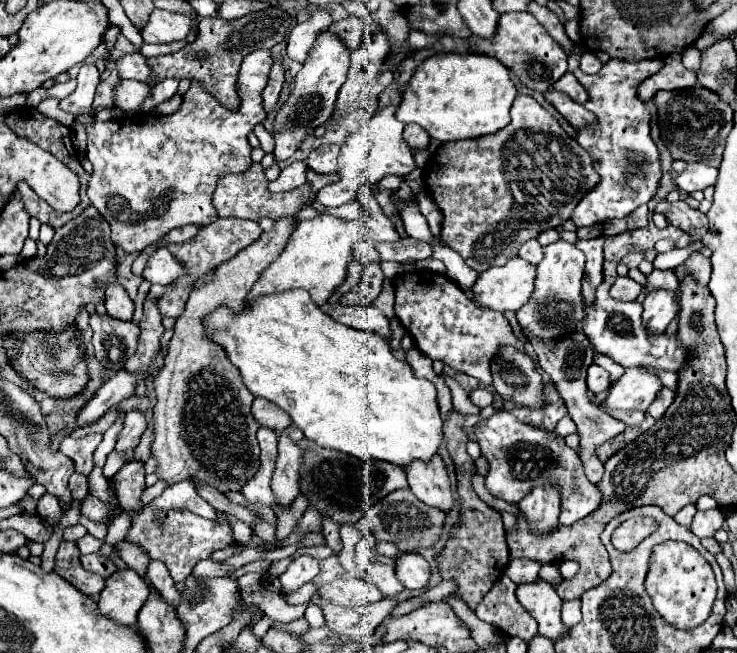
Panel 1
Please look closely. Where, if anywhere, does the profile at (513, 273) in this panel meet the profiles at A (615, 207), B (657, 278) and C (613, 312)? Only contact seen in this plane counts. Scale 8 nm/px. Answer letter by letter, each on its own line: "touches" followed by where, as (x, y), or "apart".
A: apart
B: apart
C: apart

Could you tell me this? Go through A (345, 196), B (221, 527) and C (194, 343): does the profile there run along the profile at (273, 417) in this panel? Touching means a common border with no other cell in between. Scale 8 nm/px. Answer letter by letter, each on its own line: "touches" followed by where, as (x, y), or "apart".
A: apart
B: apart
C: touches (253, 415)

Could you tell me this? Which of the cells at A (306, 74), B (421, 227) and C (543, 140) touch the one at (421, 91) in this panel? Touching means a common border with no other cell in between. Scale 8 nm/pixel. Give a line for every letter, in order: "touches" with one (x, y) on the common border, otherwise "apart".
A: apart
B: apart
C: touches (489, 134)

